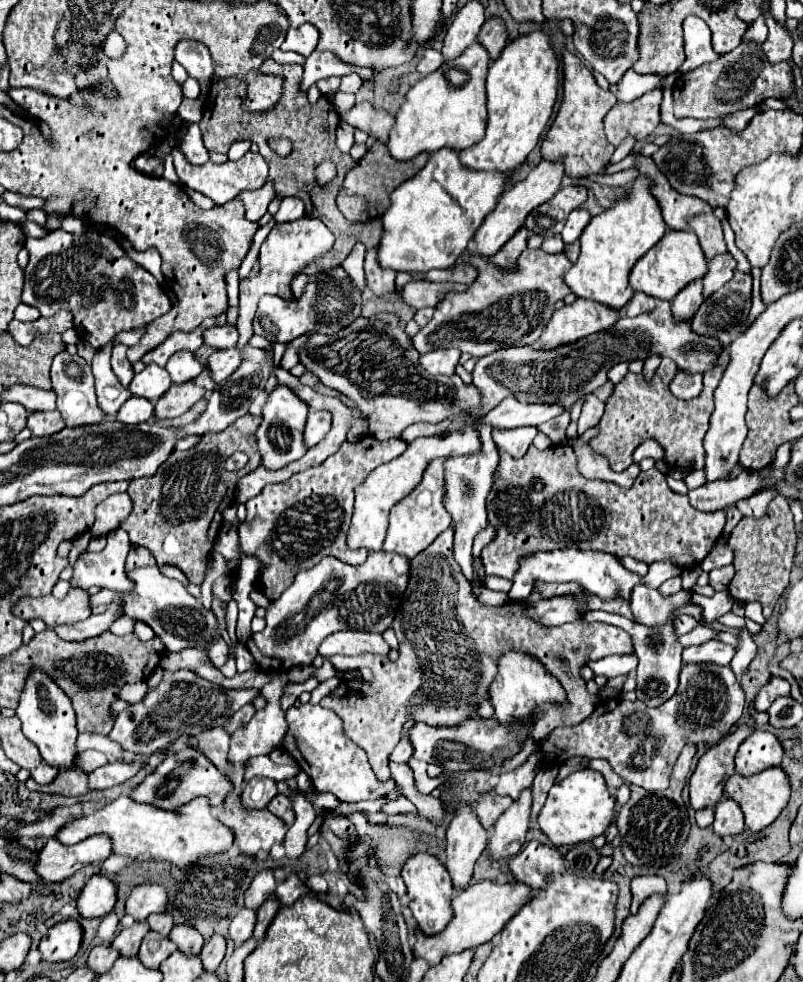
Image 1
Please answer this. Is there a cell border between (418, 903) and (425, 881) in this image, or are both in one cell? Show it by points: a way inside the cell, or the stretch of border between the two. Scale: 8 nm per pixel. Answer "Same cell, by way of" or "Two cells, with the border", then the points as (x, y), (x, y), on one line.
Same cell, by way of (425, 892)

